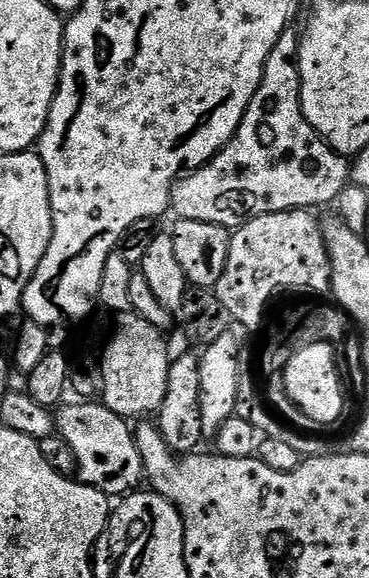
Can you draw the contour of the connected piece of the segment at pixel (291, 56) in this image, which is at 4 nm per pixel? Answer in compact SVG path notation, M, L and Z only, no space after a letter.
M286 30L279 42L275 42L275 50L271 50L265 63L259 90L255 90L255 98L251 98L251 106L247 106L243 122L239 122L233 137L225 143L216 158L196 172L180 177L174 184L171 212L177 220L207 222L236 230L248 220L254 220L263 214L318 210L324 204L332 205L350 183L350 161L325 143L321 135L309 125L301 109L301 79L297 69L298 39L296 31Z

